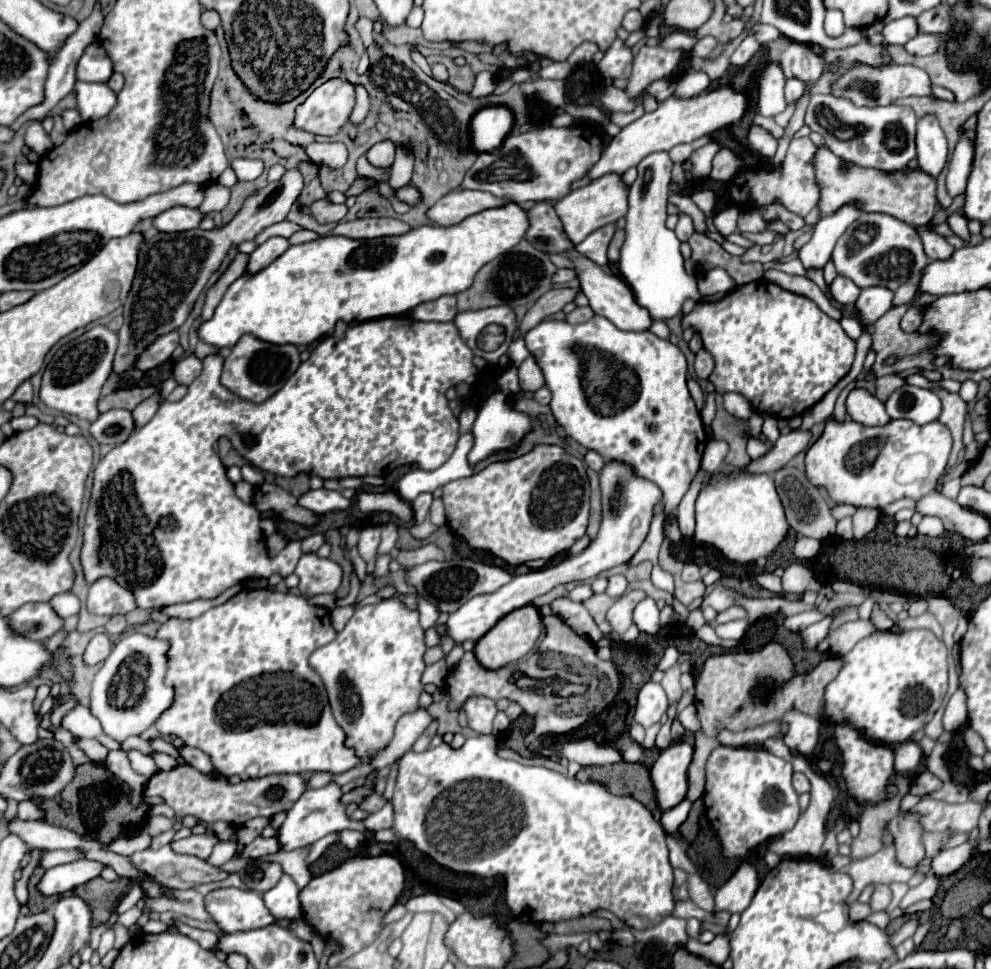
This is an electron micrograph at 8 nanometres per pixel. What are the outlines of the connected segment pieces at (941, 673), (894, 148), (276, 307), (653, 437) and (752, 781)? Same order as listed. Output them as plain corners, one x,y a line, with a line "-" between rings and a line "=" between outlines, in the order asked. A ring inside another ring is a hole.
905,630
905,632
873,632
855,644
843,658
843,666
833,682
825,688
825,722
849,724
865,734
873,744
897,744
909,740
915,732
923,730
933,718
947,694
947,648
931,630
-
913,694
925,694
929,700
913,700
=
831,94
811,96
805,124
819,132
827,146
833,148
845,160
853,160
861,166
871,166
879,170
901,170
911,160
917,158
915,150
915,112
909,106
885,106
885,108
857,108
849,100
837,100
=
519,204
493,208
465,218
453,226
423,224
411,228
407,234
377,238
377,240
349,240
345,236
321,236
319,240
291,246
285,254
273,260
257,274
245,272
237,278
217,304
211,320
201,322
197,328
199,338
215,348
235,346
243,334
251,334
271,344
311,344
321,336
333,334
333,326
343,320
365,322
385,316
401,316
417,304
435,300
443,294
459,294
473,284
475,274
497,256
509,252
525,236
529,220
=
593,316
583,324
565,324
563,320
545,320
531,328
525,336
527,348
535,356
537,364
545,374
545,386
551,390
551,412
567,432
569,438
579,442
583,448
601,454
607,462
627,464
635,476
651,480
661,488
663,512
653,514
649,534
633,556
631,564
643,560
657,562
659,546
663,542
663,518
673,512
689,488
689,480
701,466
705,448
705,430
695,408
693,398
687,390
687,362
683,352
669,340
661,340
651,332
623,332
613,328
603,316
=
719,746
711,752
707,762
707,786
705,786
705,810
715,826
719,840
723,844
723,852
729,858
743,858
745,850
753,850
769,838
777,838
785,834
799,818
799,796
791,784
793,768
789,762
765,750
749,750
749,748
727,748

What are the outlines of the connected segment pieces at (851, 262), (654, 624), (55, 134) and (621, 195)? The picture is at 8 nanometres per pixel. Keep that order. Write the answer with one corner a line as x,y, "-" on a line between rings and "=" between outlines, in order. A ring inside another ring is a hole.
861,214
837,240
833,262
837,274
851,278
859,288
885,286
895,292
911,276
919,274
927,266
929,258
915,226
889,214
=
645,598
641,600
633,610
633,624
639,628
639,632
657,636
662,628
659,622
659,608
655,606
655,600
=
55,116
55,128
51,130
51,140
55,146
59,146
65,138
67,138
67,130
63,128
63,122
61,122
61,116
=
603,176
603,178
597,178
583,188
573,190
569,196
565,196
565,200
559,200
555,204
555,212
557,212
559,220
563,222
563,230
565,230
567,238
573,242
573,246
577,246
591,232
595,232
601,226
607,226
611,222
617,222
619,218
625,216
625,212
627,212
627,188
625,188
621,176

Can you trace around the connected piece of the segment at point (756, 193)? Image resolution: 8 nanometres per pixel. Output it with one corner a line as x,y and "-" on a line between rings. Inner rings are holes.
805,136
805,138
793,138
791,146
787,150
783,168
773,170
773,172
747,172
735,178
735,184
731,186
731,198
735,202
747,202
753,200
757,206
769,204
775,198
779,198
787,210
791,210
793,214
805,218
815,206
817,206
817,184
813,184
813,164
809,164
809,160
813,158
815,152
815,144

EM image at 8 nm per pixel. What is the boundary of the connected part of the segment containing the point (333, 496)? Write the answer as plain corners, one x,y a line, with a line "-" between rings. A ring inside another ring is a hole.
309,490
299,498
299,504
315,514
327,514
327,512
341,512
349,506
349,500
335,490

